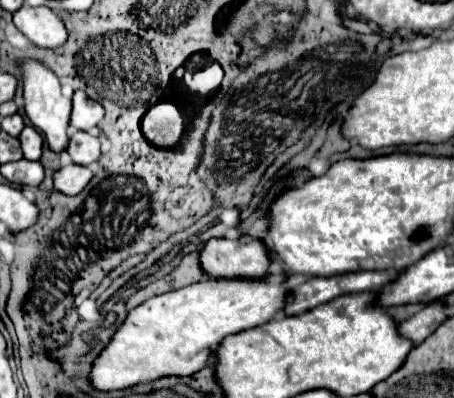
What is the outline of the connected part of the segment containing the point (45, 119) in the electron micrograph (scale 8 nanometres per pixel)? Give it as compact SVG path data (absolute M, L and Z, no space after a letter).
M24 60L22 62L22 84L24 84L24 100L26 100L26 114L32 120L32 124L44 132L48 146L52 152L62 154L68 148L68 124L70 124L70 112L72 112L72 100L62 96L60 92L60 82L56 74L52 74L50 68L46 68L40 62L34 60Z

